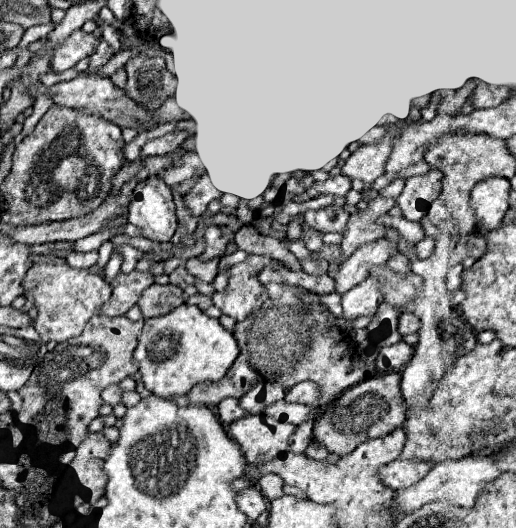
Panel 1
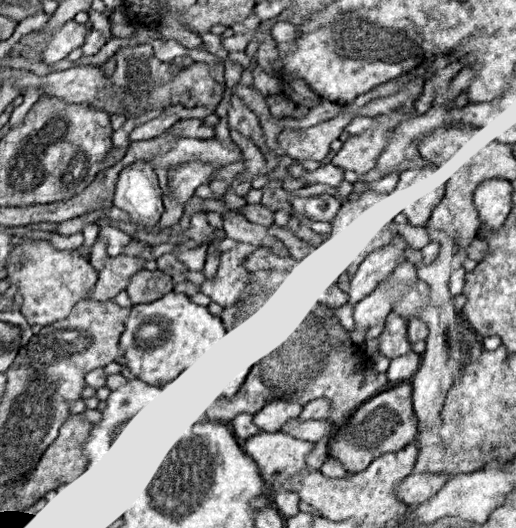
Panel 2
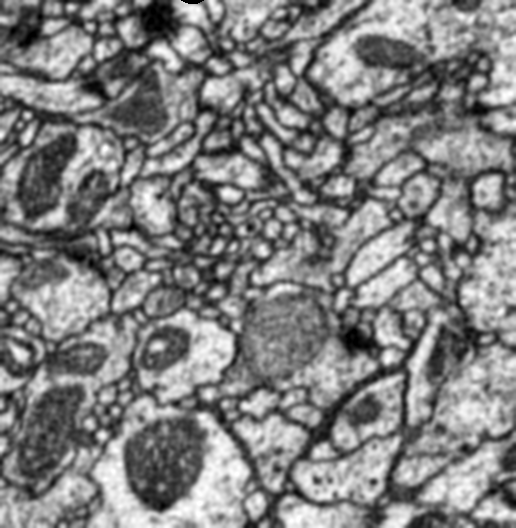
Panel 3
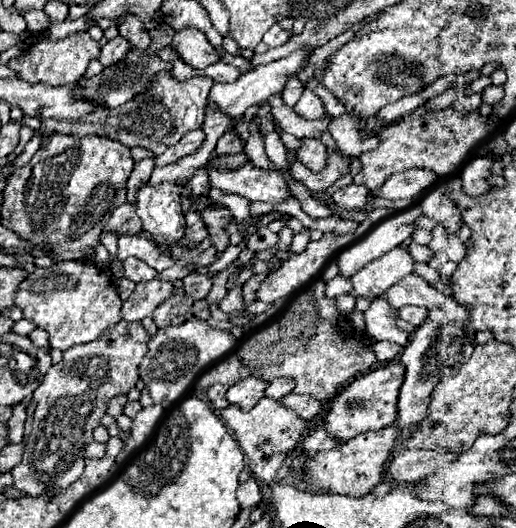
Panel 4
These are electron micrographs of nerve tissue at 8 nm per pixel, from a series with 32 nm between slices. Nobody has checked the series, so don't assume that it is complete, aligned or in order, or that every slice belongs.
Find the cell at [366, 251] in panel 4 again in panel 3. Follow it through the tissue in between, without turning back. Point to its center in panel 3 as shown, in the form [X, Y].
[377, 254]

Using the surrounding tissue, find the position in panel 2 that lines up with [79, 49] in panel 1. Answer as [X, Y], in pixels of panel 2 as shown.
[71, 40]

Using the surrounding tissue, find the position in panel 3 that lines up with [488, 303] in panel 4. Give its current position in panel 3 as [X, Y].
[491, 306]

